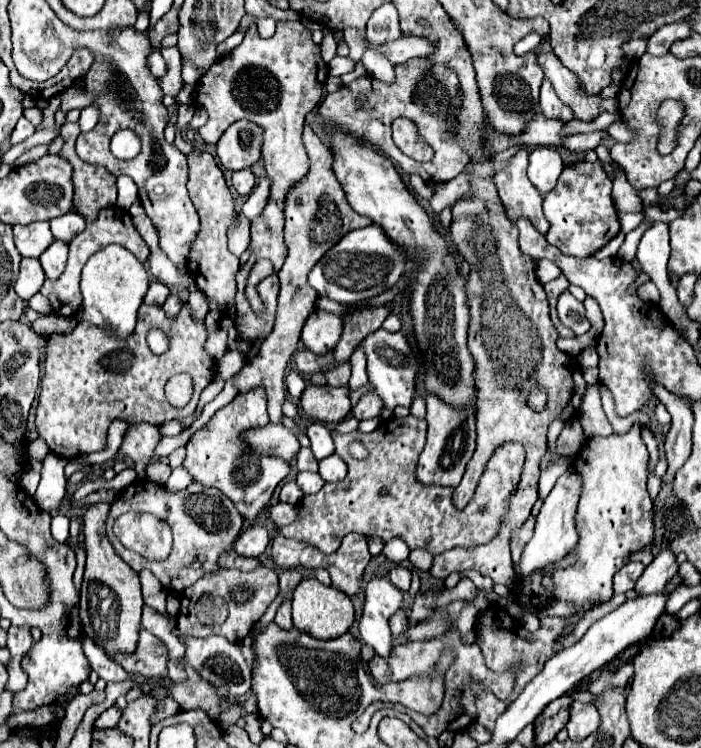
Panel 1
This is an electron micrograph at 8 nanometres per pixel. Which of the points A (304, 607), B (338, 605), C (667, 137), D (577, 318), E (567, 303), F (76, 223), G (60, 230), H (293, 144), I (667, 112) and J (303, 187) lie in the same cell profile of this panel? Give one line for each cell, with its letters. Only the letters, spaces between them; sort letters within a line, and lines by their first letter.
A B
C I
D E
F G
H
J

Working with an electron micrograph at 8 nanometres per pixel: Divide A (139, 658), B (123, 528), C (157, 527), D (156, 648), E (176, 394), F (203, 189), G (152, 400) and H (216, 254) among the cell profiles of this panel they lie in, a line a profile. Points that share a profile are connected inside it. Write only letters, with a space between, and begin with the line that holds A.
A D
B C
E
F H
G

